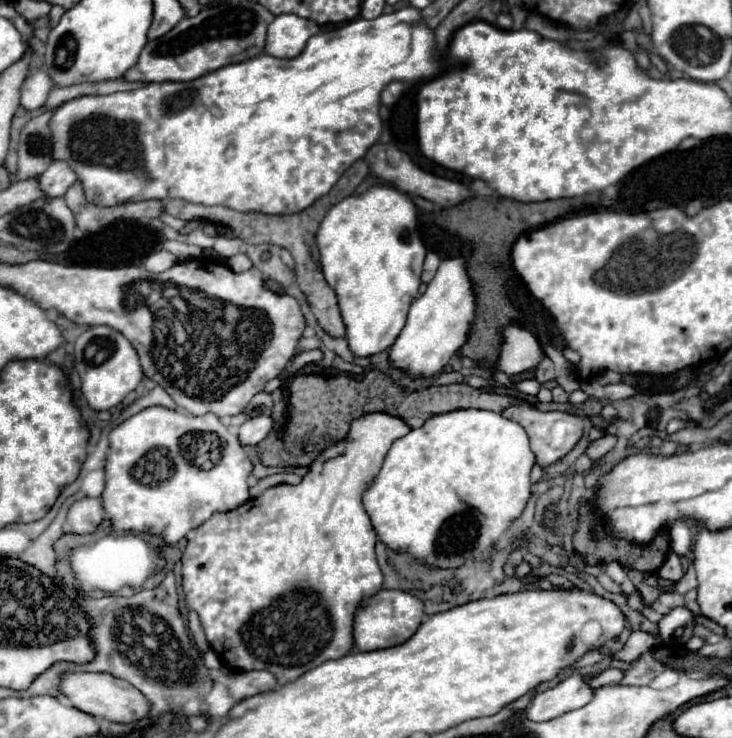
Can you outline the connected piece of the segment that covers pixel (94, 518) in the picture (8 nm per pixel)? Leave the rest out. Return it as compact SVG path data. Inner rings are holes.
M81 498L69 508L67 524L73 534L89 534L101 524L103 514L105 512L99 498Z

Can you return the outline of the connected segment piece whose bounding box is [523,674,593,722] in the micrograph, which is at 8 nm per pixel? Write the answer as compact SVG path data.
M575 674L559 682L555 688L535 694L535 698L523 710L523 714L531 722L545 722L585 706L591 698L593 690L587 686L587 678Z

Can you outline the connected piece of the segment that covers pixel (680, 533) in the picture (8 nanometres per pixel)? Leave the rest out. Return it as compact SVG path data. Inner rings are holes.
M679 520L675 522L675 526L671 528L671 548L679 554L679 556L687 556L691 550L691 528L689 522Z

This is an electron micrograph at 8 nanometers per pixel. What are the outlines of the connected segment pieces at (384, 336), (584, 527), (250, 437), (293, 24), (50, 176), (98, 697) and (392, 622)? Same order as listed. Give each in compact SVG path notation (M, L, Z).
M373 186L361 196L349 196L335 204L323 218L317 230L319 260L325 280L335 290L341 318L345 322L345 338L349 350L357 358L367 358L387 350L401 334L411 302L417 298L421 284L421 268L425 260L425 246L417 234L417 208L399 190L387 186Z
M585 502L581 504L579 508L579 526L577 526L577 532L573 536L573 548L579 556L585 558L587 566L597 566L597 564L609 564L609 562L621 562L625 568L631 568L631 570L643 570L643 572L657 572L659 566L665 562L665 556L669 552L669 530L661 530L651 544L647 546L635 546L635 544L629 544L627 540L619 540L619 538L599 538L593 534L593 522L597 522L601 516L595 514Z
M267 416L251 418L251 420L247 420L247 422L239 428L239 436L237 436L237 438L239 438L239 442L241 442L243 446L247 446L247 444L255 446L255 444L259 444L259 442L269 434L271 426L273 426L273 420L267 418Z
M297 14L277 16L267 30L265 52L275 58L295 58L305 48L311 34L319 34L321 26Z
M55 160L45 174L39 176L39 184L41 190L47 196L63 196L67 192L67 188L77 180L77 174L71 170L71 166L67 166L67 162L59 162Z
M95 672L63 674L63 678L59 682L59 692L77 710L91 714L91 716L103 716L111 722L135 722L149 714L147 698L139 690L135 690L135 686L131 686L129 682L123 682L121 678L115 678L111 674L95 674Z
M379 590L375 596L365 600L365 604L355 614L355 626L353 626L355 646L363 652L399 646L415 634L415 630L423 620L425 612L423 612L423 602L419 598L401 590Z

